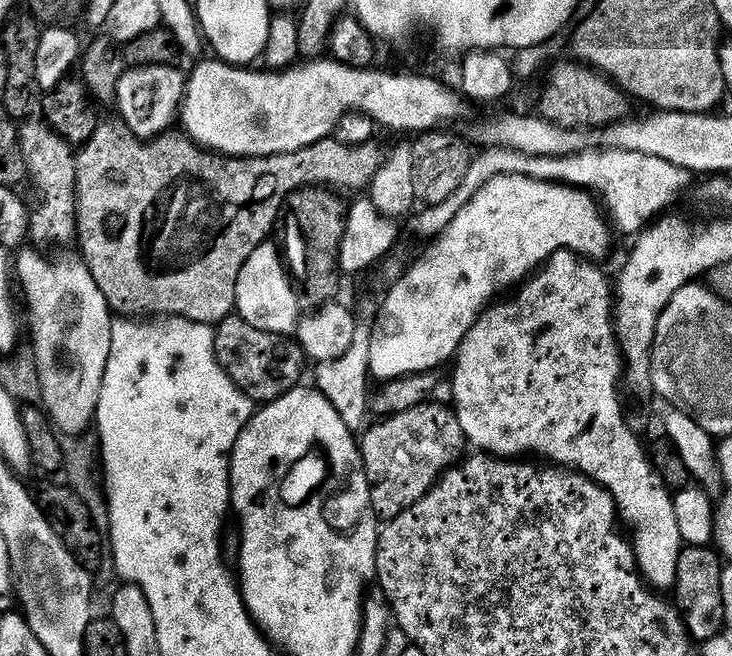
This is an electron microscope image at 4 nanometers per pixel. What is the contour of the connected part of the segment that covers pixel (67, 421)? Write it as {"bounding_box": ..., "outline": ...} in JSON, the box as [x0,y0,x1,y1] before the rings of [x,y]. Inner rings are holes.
{"bounding_box":[14,248,114,434],"outline":[[[24,248],[20,257],[17,260],[15,257],[14,260],[15,279],[16,276],[20,279],[20,284],[28,295],[28,304],[32,307],[30,347],[41,387],[40,400],[57,429],[64,434],[83,433],[83,428],[93,423],[102,390],[102,378],[106,374],[106,358],[110,358],[110,330],[114,319],[113,309],[109,308],[108,299],[102,290],[98,290],[98,282],[94,282],[83,255],[73,252],[64,252],[53,260],[47,260],[42,253]],[[63,344],[69,364],[60,365],[60,347]]]}

